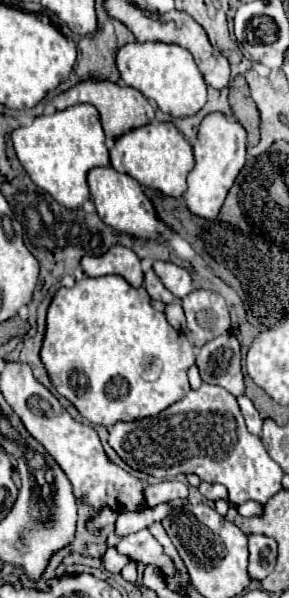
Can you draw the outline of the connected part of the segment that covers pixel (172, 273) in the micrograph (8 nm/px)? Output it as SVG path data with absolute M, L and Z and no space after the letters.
M157 260L153 264L153 270L159 276L159 280L163 282L163 286L177 298L183 298L189 292L193 292L193 282L191 282L191 276L187 270L179 268L175 264L169 264L169 262L161 262L161 260Z

